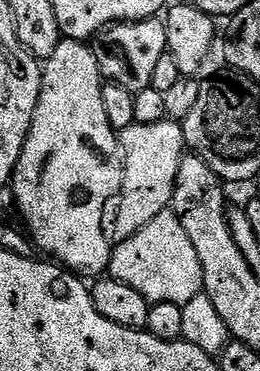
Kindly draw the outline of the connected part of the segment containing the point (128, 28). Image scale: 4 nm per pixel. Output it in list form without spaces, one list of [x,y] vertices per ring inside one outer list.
[[[159,18],[113,24],[94,37],[93,47],[104,81],[120,84],[125,86],[125,90],[137,93],[150,88],[153,74],[157,71],[157,61],[168,55],[167,25]]]

